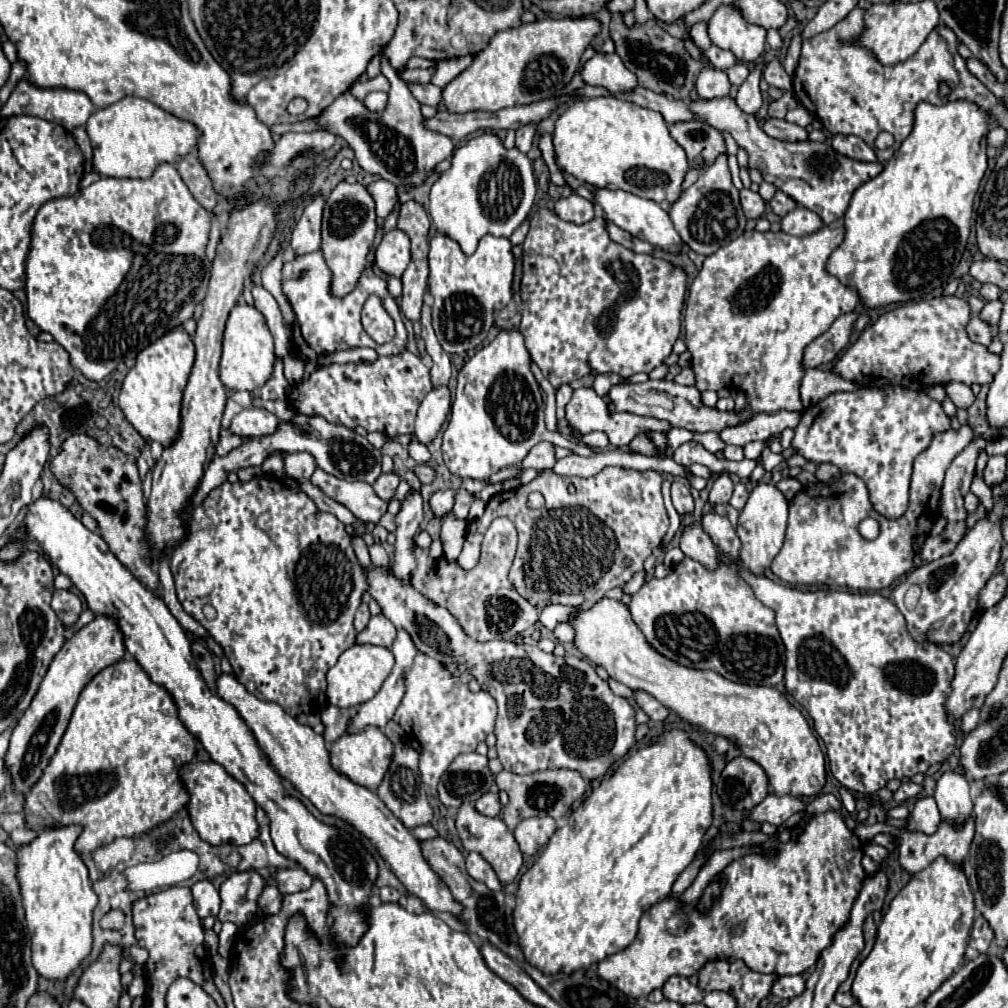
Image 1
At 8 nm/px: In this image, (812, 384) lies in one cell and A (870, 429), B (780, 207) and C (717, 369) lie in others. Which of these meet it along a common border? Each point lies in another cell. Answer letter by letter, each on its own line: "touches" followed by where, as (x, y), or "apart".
A: touches (832, 393)
B: apart
C: touches (799, 389)

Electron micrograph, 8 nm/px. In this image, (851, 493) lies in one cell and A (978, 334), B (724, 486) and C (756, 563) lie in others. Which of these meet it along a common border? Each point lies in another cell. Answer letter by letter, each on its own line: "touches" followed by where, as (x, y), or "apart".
A: apart
B: apart
C: touches (784, 536)

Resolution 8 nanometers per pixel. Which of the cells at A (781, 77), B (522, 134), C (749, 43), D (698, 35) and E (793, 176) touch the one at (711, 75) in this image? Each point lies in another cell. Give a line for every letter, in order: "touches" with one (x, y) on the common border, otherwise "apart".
A: apart
B: apart
C: apart
D: apart
E: touches (712, 97)

